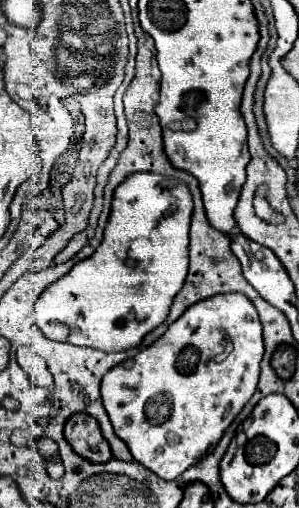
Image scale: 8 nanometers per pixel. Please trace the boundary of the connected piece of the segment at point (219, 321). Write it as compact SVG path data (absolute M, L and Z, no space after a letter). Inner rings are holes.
M217 294L189 306L159 340L135 356L131 368L123 364L111 368L101 382L101 400L115 434L127 444L133 458L159 478L175 480L215 450L227 426L249 402L257 388L261 356L263 338L255 306L245 294Z

